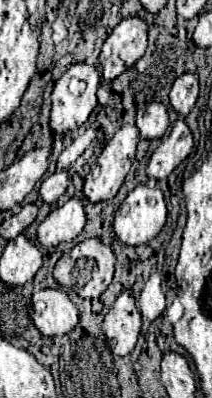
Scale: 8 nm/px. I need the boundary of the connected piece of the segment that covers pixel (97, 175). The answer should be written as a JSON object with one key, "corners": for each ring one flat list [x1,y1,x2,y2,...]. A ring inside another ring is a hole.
{"corners":[[122,125,106,143,96,165,84,181,84,195,92,201,108,201,122,187,136,155,140,131,136,125]]}

